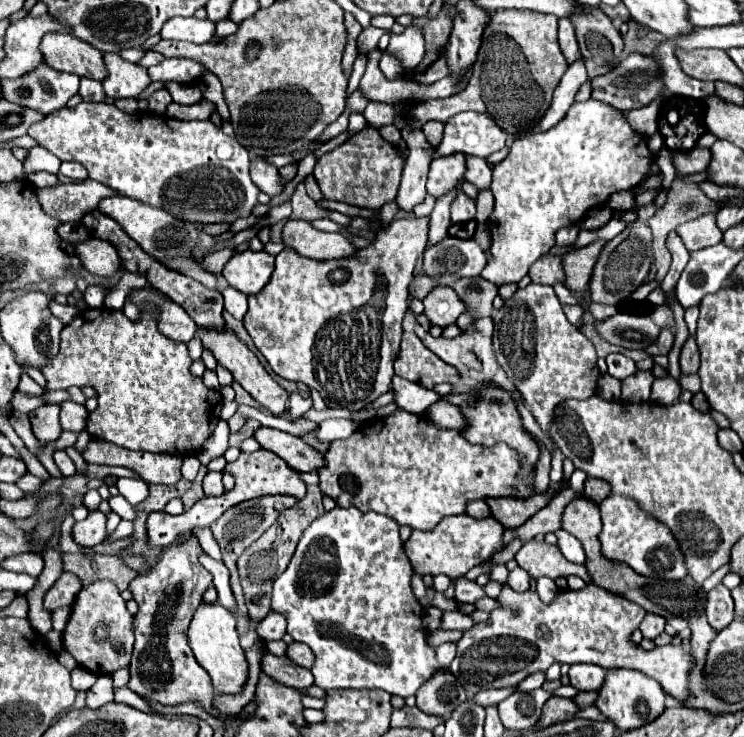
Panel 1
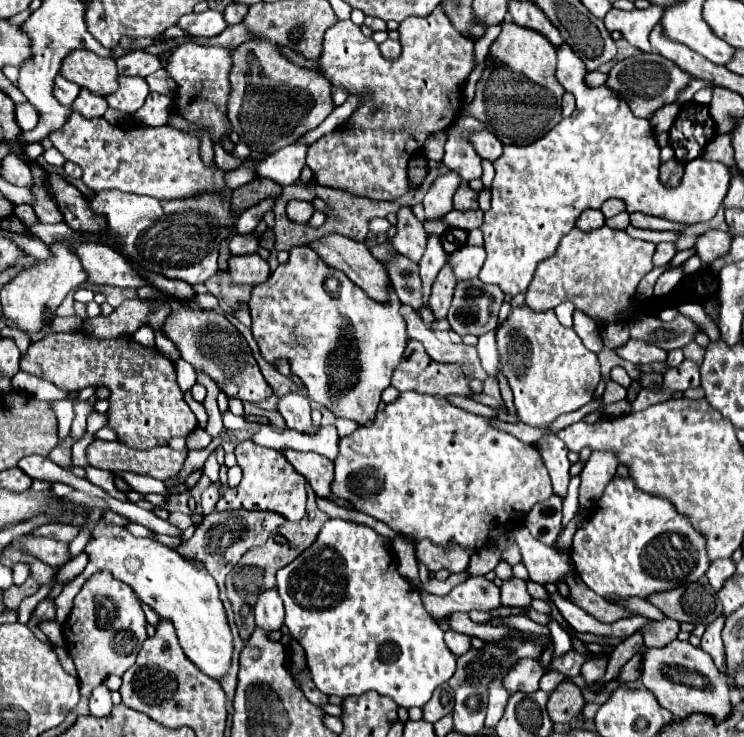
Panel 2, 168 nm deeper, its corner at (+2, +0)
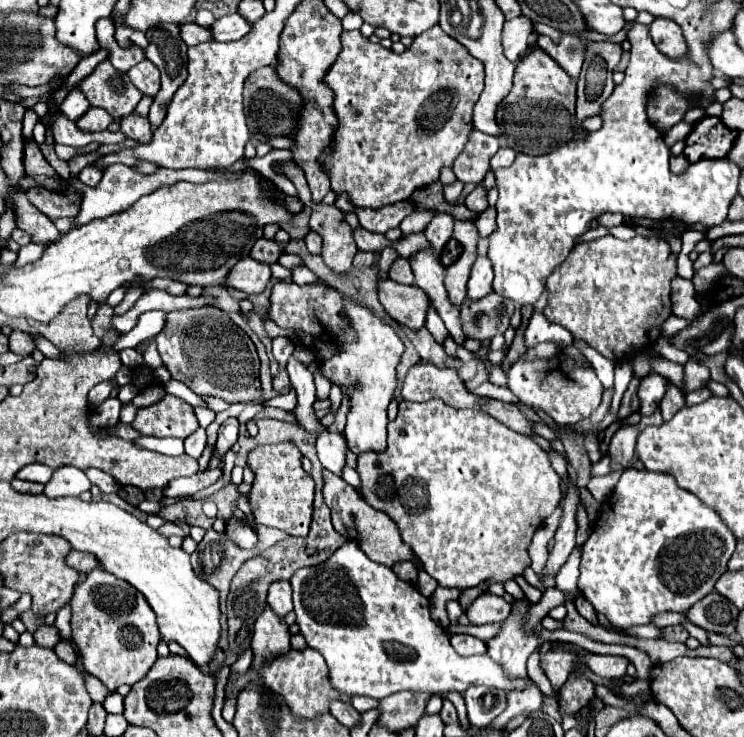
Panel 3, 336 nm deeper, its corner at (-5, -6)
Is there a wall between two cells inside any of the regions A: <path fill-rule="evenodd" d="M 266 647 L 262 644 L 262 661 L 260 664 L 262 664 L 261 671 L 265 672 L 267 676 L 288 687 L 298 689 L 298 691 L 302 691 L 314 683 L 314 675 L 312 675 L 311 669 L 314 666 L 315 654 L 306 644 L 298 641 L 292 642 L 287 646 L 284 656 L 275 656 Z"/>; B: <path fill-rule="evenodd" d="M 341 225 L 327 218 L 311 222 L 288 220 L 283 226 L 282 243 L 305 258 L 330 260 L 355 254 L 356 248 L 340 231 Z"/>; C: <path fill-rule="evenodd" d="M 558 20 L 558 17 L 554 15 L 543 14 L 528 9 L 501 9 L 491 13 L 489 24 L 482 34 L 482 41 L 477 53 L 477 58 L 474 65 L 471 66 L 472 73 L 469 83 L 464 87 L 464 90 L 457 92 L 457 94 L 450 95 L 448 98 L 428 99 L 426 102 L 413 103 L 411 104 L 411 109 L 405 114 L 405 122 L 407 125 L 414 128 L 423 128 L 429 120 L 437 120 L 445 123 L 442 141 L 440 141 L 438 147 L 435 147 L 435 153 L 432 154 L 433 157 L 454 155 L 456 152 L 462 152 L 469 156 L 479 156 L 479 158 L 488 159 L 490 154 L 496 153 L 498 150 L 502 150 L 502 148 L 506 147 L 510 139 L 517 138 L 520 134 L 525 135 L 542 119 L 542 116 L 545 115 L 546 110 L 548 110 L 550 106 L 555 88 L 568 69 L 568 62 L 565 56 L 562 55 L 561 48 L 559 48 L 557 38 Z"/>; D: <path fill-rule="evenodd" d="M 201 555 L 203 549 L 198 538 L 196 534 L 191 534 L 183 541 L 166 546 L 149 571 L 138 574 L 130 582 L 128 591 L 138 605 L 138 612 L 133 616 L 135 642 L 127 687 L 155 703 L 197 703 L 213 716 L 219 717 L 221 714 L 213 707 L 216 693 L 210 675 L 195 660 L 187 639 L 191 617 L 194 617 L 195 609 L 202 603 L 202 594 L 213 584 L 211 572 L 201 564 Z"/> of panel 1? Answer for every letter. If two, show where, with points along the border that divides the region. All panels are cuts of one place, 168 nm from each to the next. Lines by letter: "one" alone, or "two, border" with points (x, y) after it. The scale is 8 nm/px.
A: two, border (284, 655), (295, 663), (310, 669)
B: two, border (309, 223), (321, 231), (339, 233)
C: two, border (444, 122), (450, 116), (460, 111), (477, 111), (487, 114), (510, 138)
D: one

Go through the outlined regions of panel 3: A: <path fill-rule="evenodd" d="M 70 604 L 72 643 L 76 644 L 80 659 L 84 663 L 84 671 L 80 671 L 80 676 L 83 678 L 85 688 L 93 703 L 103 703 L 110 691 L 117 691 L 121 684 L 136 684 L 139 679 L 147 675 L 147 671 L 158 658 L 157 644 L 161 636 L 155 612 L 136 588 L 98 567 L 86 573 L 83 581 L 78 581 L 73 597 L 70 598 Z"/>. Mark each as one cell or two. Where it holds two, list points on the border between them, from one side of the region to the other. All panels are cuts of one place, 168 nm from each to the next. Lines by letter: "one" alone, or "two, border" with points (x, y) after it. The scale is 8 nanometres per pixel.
A: two, border (84, 671), (94, 675), (109, 691)

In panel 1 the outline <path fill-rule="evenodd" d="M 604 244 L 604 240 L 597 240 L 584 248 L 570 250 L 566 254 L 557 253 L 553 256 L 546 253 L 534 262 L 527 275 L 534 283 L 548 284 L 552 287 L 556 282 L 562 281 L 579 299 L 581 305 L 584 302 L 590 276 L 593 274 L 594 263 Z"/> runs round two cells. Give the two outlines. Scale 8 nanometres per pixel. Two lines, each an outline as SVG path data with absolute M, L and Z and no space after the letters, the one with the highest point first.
M597 240L584 248L576 248L566 254L560 254L565 286L579 299L579 305L584 302L584 294L586 294L590 276L593 274L594 263L596 263L598 253L604 244L604 240Z
M546 253L534 262L527 275L534 283L548 284L552 287L558 281L565 283L561 255L557 253L557 255L553 256Z

